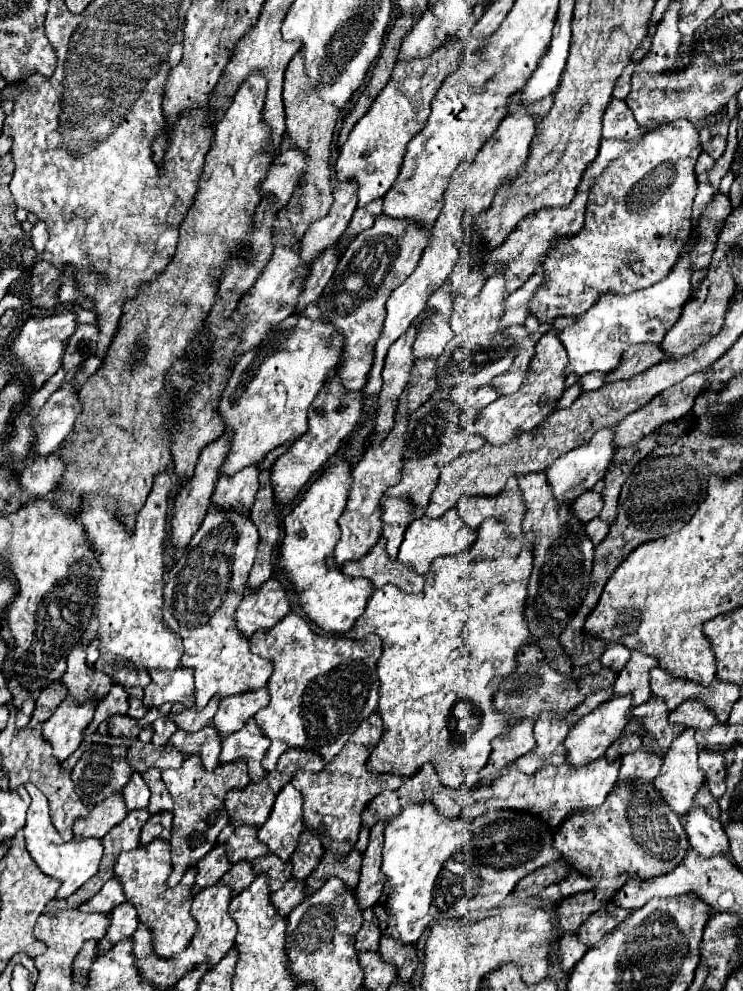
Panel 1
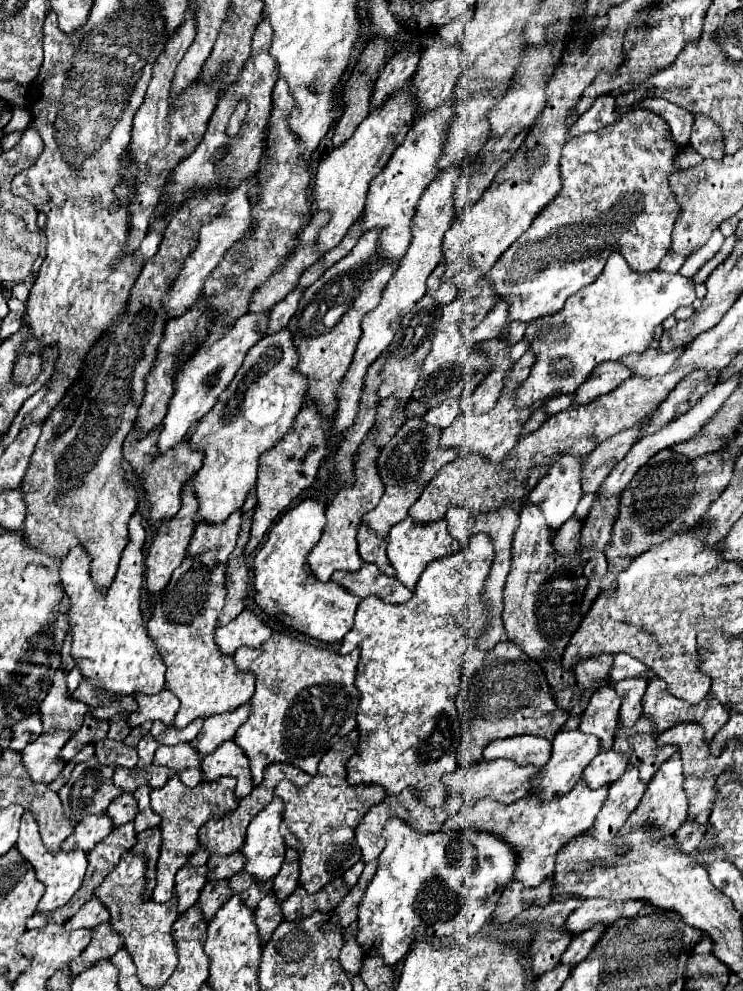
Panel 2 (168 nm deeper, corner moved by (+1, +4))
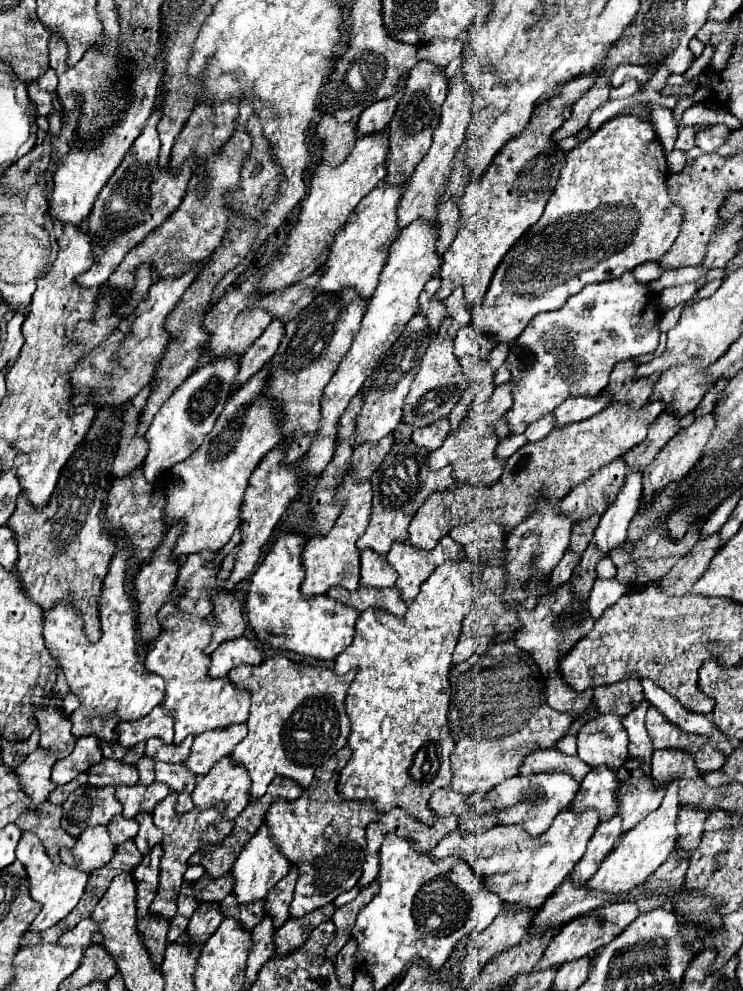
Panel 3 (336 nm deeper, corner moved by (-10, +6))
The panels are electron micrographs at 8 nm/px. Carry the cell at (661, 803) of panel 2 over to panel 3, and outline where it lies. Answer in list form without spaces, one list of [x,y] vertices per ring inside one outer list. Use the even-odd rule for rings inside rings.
[[[671,783],[667,787],[667,793],[663,797],[663,803],[657,811],[649,813],[639,825],[635,825],[631,831],[623,835],[621,845],[607,855],[607,859],[601,863],[599,871],[585,883],[587,889],[597,889],[609,893],[613,901],[623,901],[627,893],[631,893],[635,887],[643,885],[649,875],[653,875],[669,857],[669,853],[675,847],[677,841],[677,813],[679,813],[679,801],[677,801],[679,783]]]

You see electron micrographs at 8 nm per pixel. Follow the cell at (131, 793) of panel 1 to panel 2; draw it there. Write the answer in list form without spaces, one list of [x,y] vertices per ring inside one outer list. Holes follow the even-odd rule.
[[[122,793],[120,797],[116,797],[110,803],[110,807],[106,811],[108,811],[108,815],[114,821],[114,827],[118,827],[118,825],[128,823],[128,821],[132,821],[136,817],[138,801],[136,801],[136,797],[132,793]]]

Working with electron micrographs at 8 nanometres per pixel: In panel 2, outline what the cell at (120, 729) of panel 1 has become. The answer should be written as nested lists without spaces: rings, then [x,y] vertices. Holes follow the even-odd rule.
[[[104,739],[96,745],[96,755],[102,765],[120,765],[120,767],[134,767],[138,763],[136,757],[138,749],[126,745],[124,741],[114,741],[114,739]]]

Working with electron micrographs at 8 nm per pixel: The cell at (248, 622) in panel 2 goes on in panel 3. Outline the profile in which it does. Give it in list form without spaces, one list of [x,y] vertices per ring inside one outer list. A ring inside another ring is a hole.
[[[239,637],[227,643],[221,643],[211,653],[211,667],[207,671],[207,677],[225,677],[229,669],[233,669],[239,663],[259,665],[263,661],[263,649],[259,643],[255,643],[253,637]]]

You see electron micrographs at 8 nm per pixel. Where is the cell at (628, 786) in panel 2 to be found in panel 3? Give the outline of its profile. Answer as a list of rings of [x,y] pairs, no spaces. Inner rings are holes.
[[[615,815],[613,819],[599,823],[599,827],[593,833],[591,843],[587,845],[587,851],[583,855],[583,859],[575,865],[575,871],[571,871],[569,879],[573,885],[583,885],[587,879],[591,879],[591,875],[595,875],[595,871],[599,869],[599,863],[609,855],[609,851],[613,849],[613,843],[619,839],[621,835],[621,817]]]

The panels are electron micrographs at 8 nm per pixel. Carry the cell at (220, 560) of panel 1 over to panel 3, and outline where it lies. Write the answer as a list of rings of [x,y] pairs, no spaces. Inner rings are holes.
[[[177,601],[167,603],[159,609],[157,619],[161,623],[161,635],[153,641],[153,649],[147,655],[145,667],[149,673],[155,673],[165,679],[165,697],[161,707],[175,721],[175,745],[181,743],[187,735],[201,735],[211,729],[225,729],[235,723],[245,723],[249,715],[249,695],[231,687],[229,679],[207,679],[207,667],[211,659],[203,649],[211,641],[213,617],[199,619],[179,611]]]

